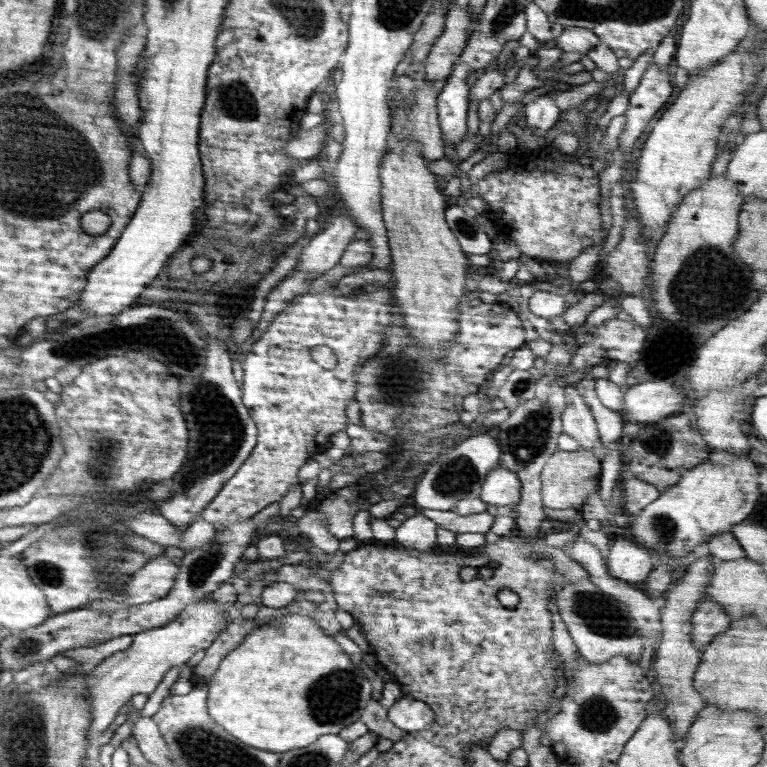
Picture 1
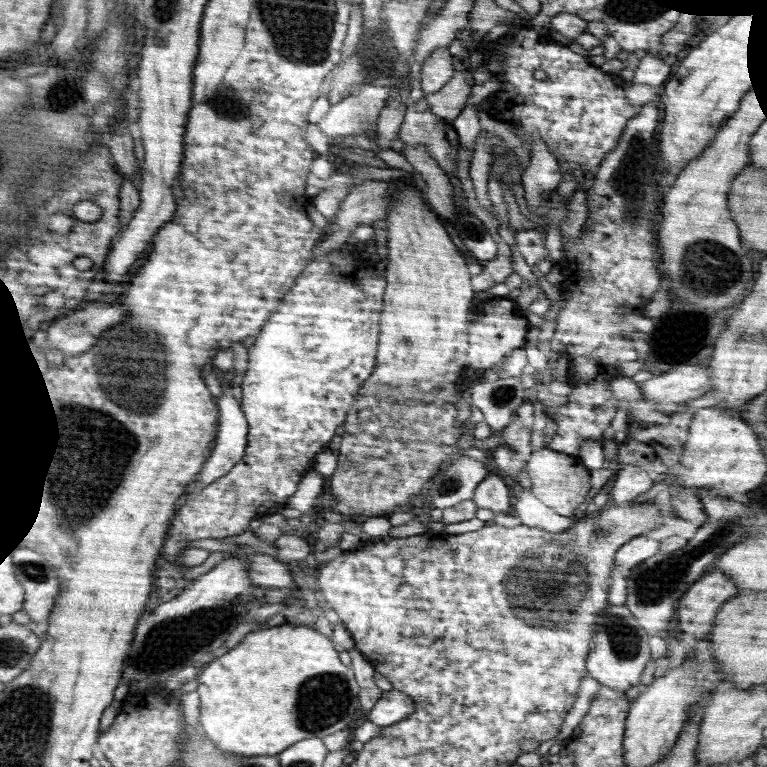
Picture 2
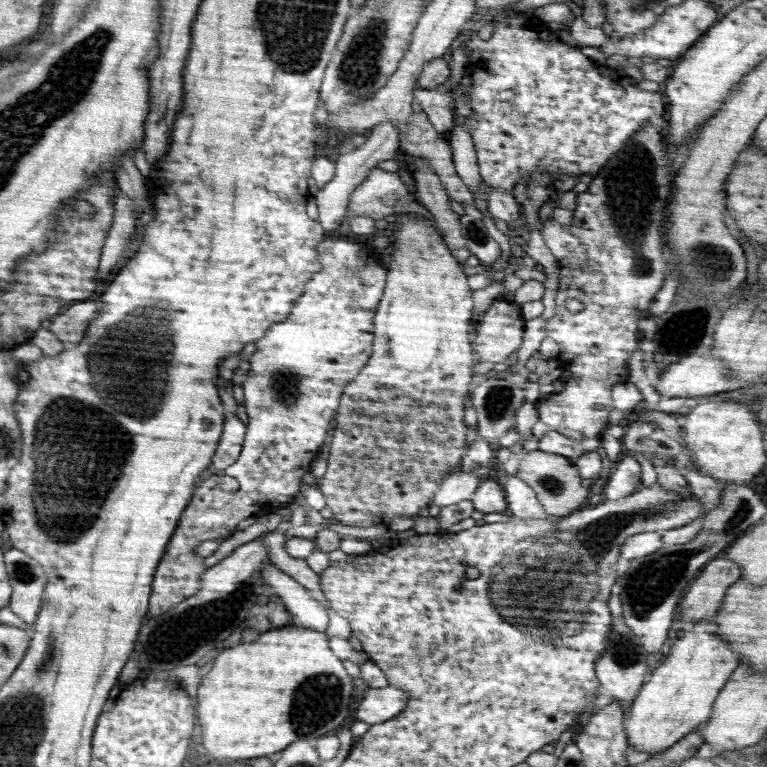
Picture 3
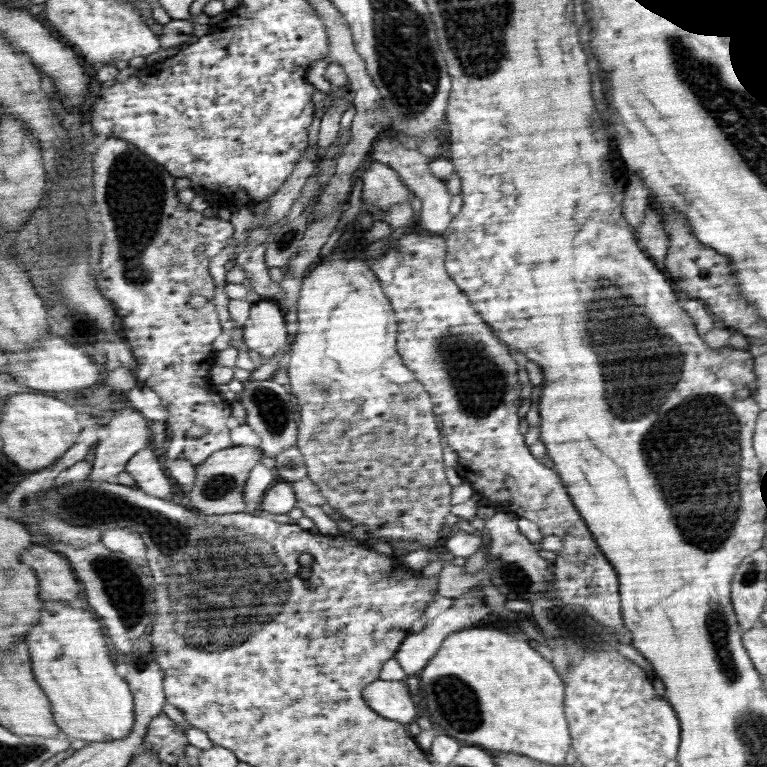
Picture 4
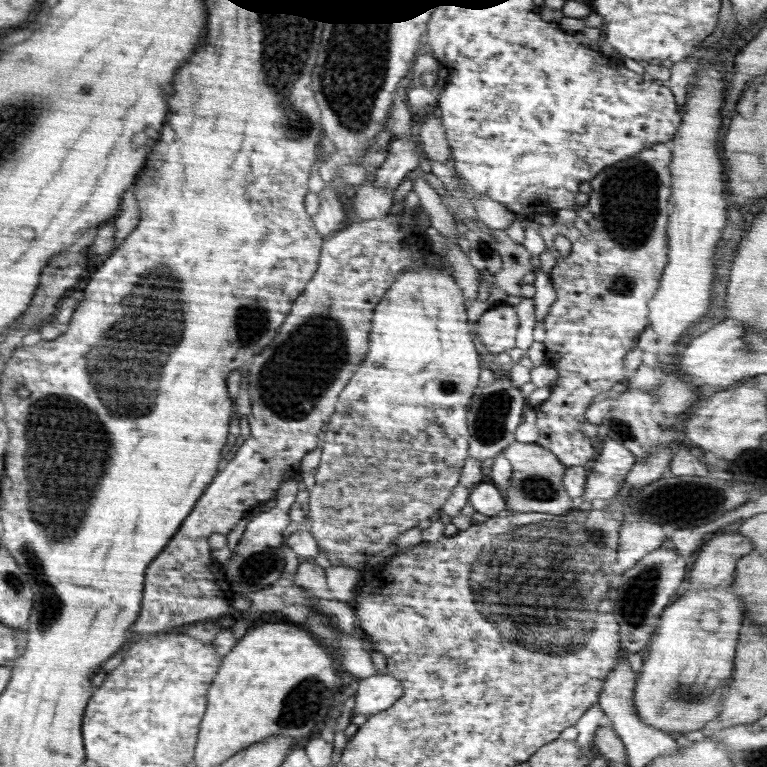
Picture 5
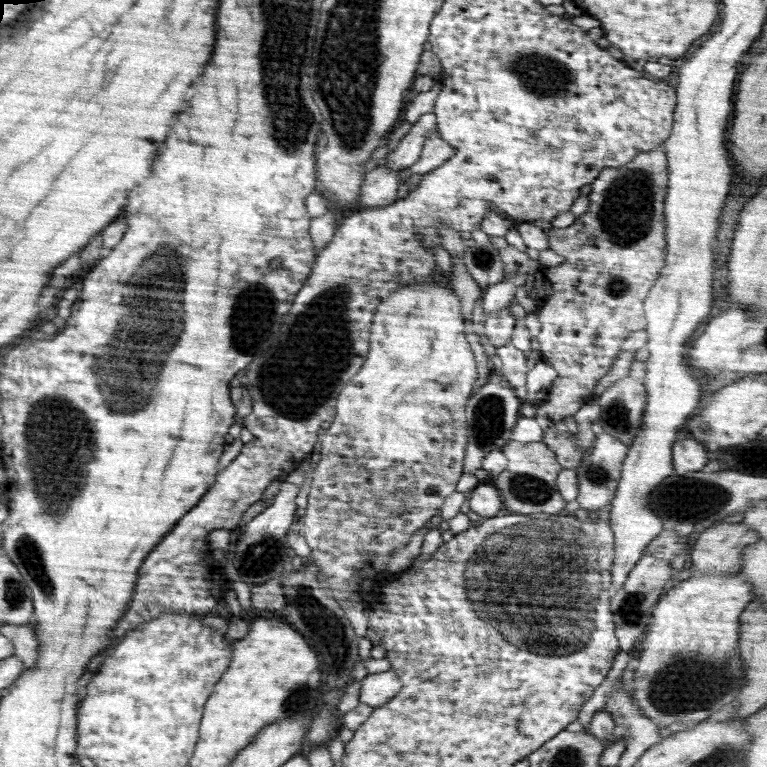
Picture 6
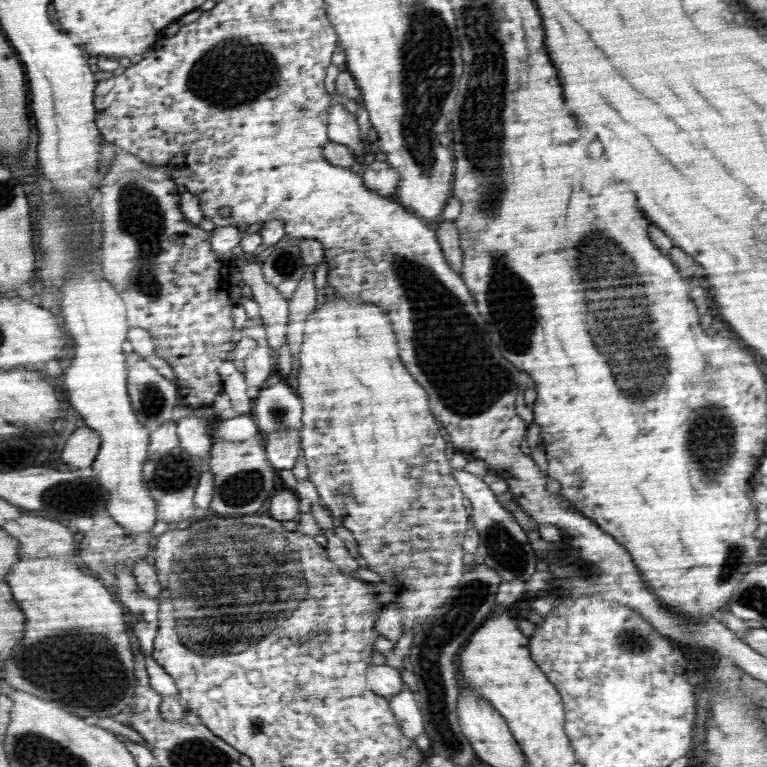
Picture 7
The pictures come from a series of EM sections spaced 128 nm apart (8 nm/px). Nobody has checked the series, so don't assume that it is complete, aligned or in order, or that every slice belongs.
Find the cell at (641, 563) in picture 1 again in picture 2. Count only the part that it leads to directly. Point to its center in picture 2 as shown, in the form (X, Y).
(631, 555)

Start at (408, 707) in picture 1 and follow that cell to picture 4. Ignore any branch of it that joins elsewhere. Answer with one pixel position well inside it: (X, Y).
(392, 700)

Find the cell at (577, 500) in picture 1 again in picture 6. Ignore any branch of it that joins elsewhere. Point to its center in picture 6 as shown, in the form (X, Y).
(529, 485)

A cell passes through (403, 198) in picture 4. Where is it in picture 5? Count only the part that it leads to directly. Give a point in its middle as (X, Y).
(403, 156)

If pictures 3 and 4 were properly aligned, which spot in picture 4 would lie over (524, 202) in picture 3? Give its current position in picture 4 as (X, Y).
(242, 202)

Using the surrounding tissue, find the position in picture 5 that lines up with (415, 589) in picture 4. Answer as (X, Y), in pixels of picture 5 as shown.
(351, 589)

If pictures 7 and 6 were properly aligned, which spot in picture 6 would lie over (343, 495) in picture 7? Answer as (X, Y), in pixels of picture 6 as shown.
(423, 495)

